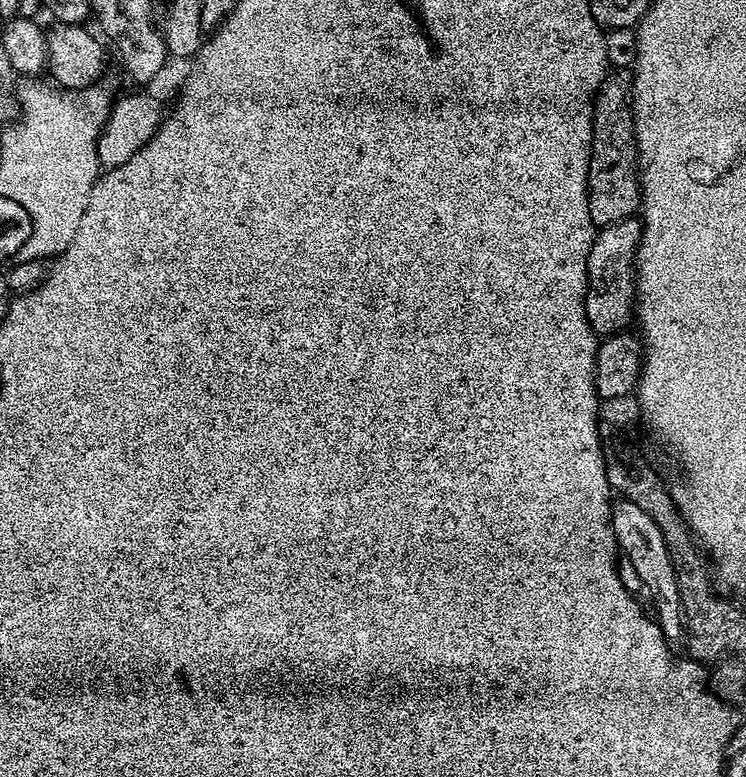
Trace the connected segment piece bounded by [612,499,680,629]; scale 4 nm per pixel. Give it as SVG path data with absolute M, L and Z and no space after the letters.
M621 499L619 503L612 510L612 532L616 536L616 547L622 553L623 559L625 556L632 563L637 578L648 587L647 595L650 599L666 609L663 614L665 627L671 629L677 621L670 609L680 601L680 591L668 547L662 538L662 530L654 522L654 518L650 518L646 510L634 506L634 502Z

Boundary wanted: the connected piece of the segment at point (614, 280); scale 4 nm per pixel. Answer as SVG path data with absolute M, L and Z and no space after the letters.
M629 218L620 220L599 229L598 235L592 241L592 249L588 255L588 287L584 297L584 309L588 315L588 322L593 332L597 334L616 334L628 324L628 319L634 316L634 297L636 286L634 283L634 269L636 266L636 247L640 245L642 224L639 219Z

